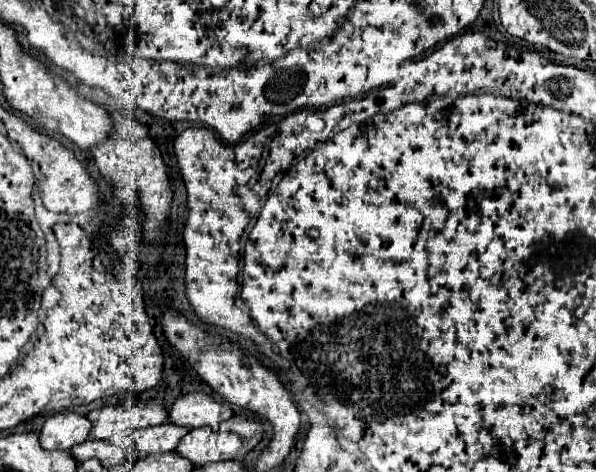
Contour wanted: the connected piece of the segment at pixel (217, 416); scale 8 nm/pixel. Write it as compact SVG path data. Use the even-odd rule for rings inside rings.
M189 392L177 398L169 410L169 422L189 430L201 426L211 426L217 430L219 424L231 416L233 412L229 404L219 404L203 392Z

